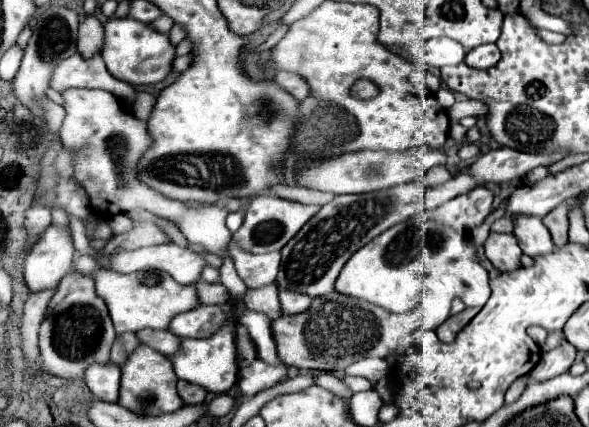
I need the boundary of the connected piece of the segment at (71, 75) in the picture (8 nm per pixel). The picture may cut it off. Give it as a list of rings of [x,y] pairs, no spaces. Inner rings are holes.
[[[79,54],[59,62],[57,70],[53,72],[51,88],[57,92],[65,92],[69,88],[101,88],[125,102],[135,102],[137,90],[131,84],[125,84],[109,74],[101,56],[91,60],[83,60]]]

